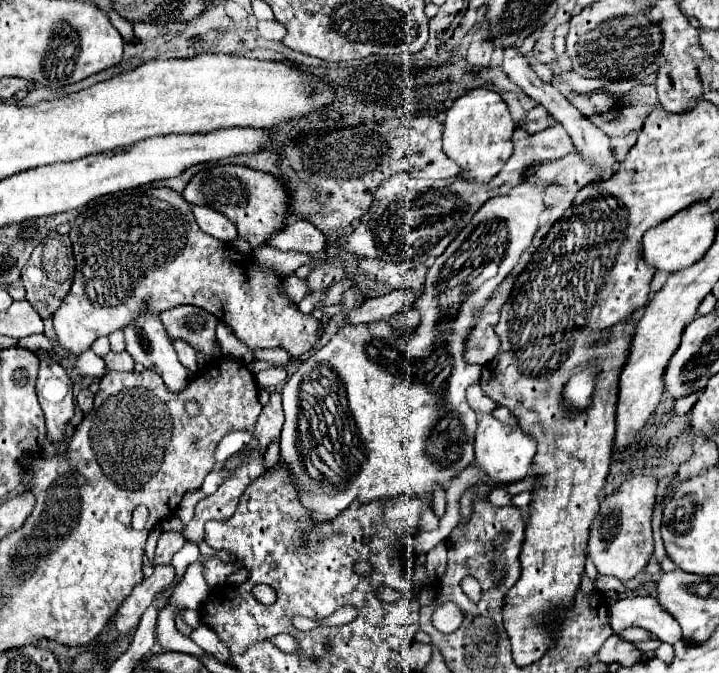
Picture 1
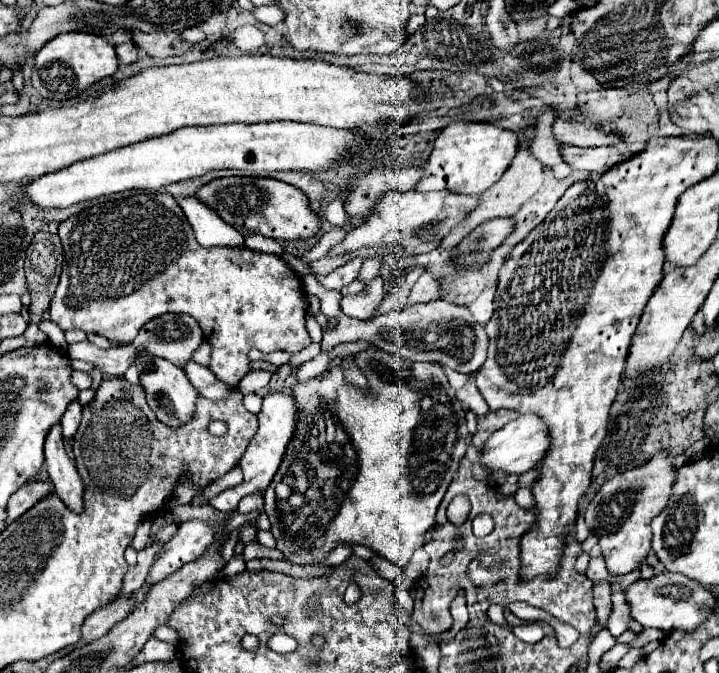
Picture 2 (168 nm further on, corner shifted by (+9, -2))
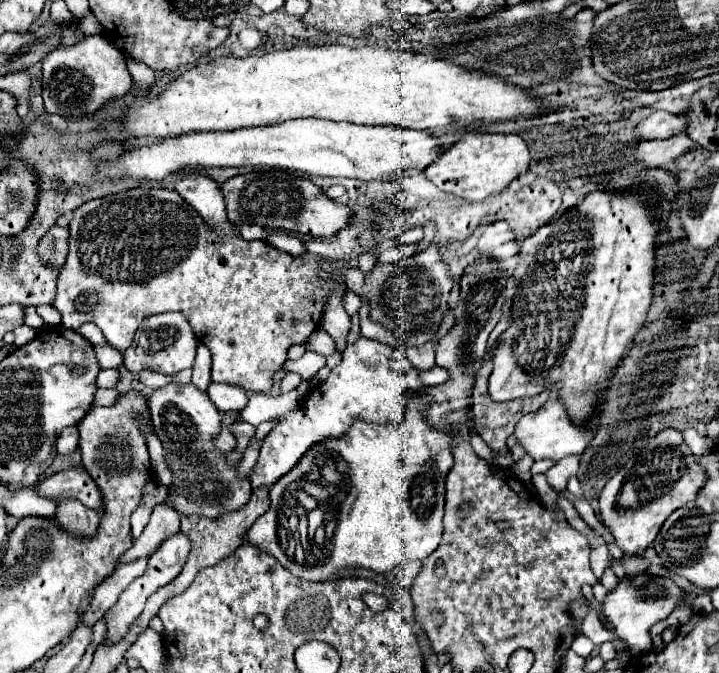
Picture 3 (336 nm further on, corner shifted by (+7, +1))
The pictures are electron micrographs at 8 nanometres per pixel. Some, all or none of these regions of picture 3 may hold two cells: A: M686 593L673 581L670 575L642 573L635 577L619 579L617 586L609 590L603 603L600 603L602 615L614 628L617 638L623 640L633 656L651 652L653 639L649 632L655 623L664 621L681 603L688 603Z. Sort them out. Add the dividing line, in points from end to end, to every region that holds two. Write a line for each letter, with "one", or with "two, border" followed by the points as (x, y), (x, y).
A: one

